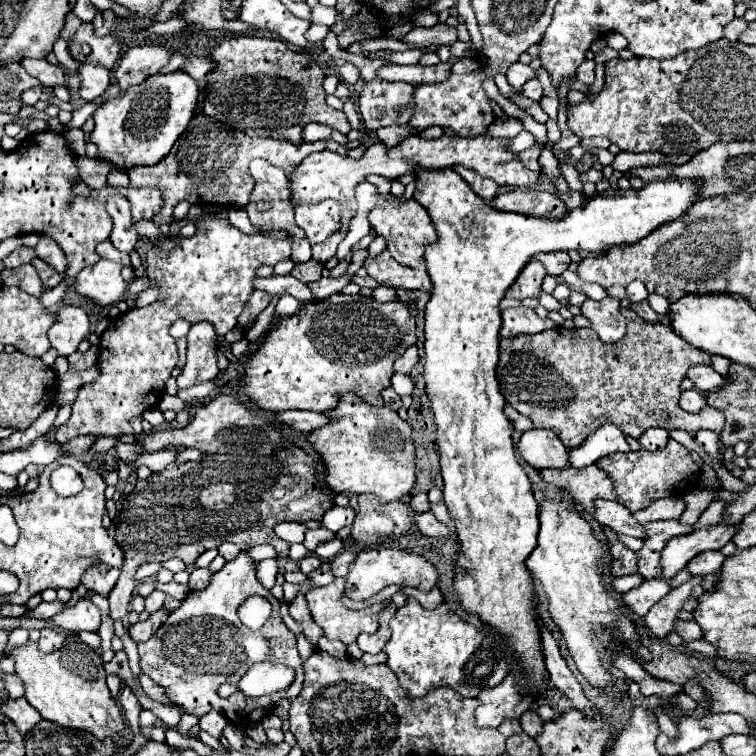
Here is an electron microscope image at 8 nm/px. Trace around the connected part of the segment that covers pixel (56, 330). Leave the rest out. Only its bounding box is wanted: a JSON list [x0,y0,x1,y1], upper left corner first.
[47,306,89,356]

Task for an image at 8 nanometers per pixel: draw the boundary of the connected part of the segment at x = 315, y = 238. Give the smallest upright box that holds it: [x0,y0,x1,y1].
[295,200,339,244]

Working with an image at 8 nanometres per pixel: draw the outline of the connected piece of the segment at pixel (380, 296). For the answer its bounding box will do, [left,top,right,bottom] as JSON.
[373,286,399,302]

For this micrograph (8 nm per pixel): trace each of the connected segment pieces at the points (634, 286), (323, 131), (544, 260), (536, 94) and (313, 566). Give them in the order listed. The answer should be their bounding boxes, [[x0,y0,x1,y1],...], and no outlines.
[[627,280,647,302],[303,122,349,146],[535,250,571,276],[521,78,543,102],[299,554,321,574]]

